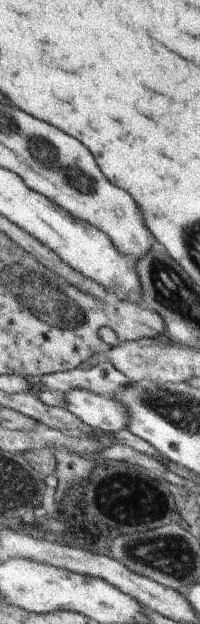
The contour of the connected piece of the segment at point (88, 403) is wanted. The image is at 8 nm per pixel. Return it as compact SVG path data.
M86 390L64 392L66 409L88 427L100 432L116 432L127 427L128 412L124 405L112 398L94 395Z

